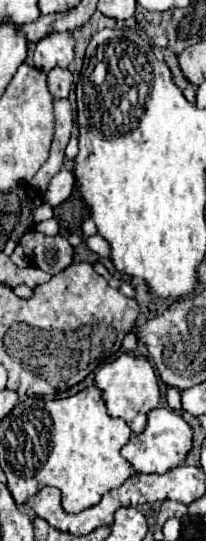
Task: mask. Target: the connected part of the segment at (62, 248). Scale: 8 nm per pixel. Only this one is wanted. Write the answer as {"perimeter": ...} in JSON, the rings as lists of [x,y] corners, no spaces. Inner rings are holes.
{"perimeter":[[[28,231],[20,239],[20,245],[26,257],[32,261],[32,265],[36,265],[38,269],[50,275],[64,271],[72,263],[72,257],[74,257],[72,245],[62,235],[48,237],[38,231]]]}

